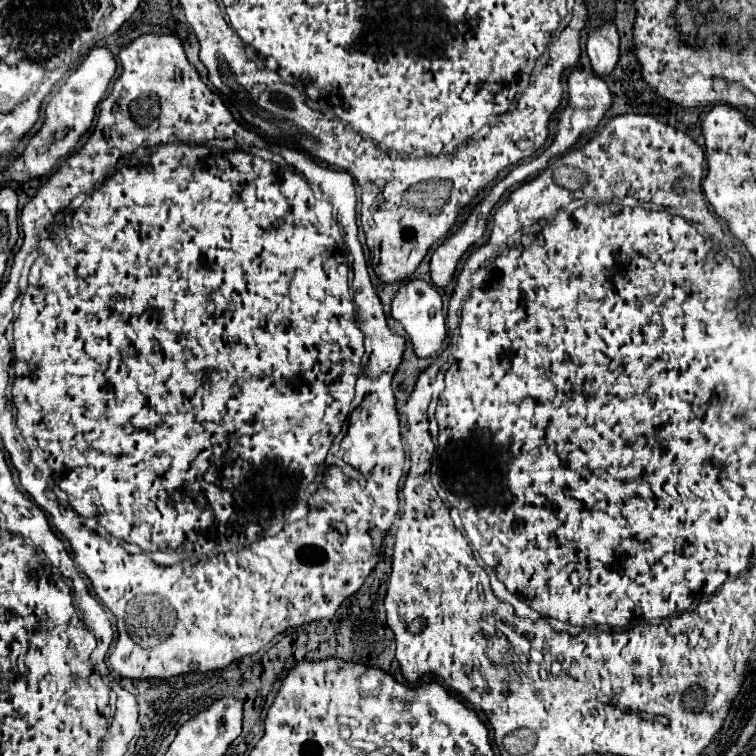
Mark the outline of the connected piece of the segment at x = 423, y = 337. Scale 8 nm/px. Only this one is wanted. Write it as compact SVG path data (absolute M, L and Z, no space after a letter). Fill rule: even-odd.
M411 280L405 282L399 292L393 298L393 310L391 316L405 328L405 332L409 334L409 340L413 344L413 352L417 358L427 358L433 356L441 350L443 340L447 336L447 328L445 328L445 316L443 316L443 302L441 302L441 294L435 286L423 282L423 280Z

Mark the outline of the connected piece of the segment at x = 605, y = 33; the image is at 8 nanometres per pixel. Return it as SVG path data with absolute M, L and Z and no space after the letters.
M605 22L597 30L589 32L587 54L597 76L611 74L619 60L619 34L613 22Z

